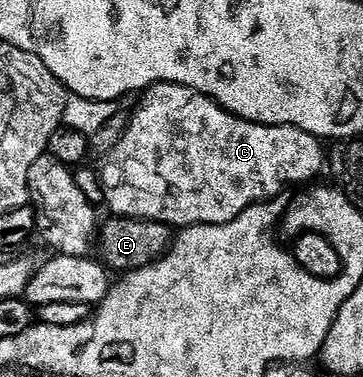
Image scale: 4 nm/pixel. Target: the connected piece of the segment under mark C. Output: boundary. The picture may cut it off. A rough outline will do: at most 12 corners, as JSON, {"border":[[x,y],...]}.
{"border":[[147,87],[105,206],[220,225],[316,178],[323,140]]}

